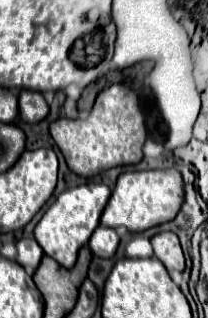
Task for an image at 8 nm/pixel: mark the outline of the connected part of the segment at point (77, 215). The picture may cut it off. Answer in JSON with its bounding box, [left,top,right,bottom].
[35,183,109,269]

